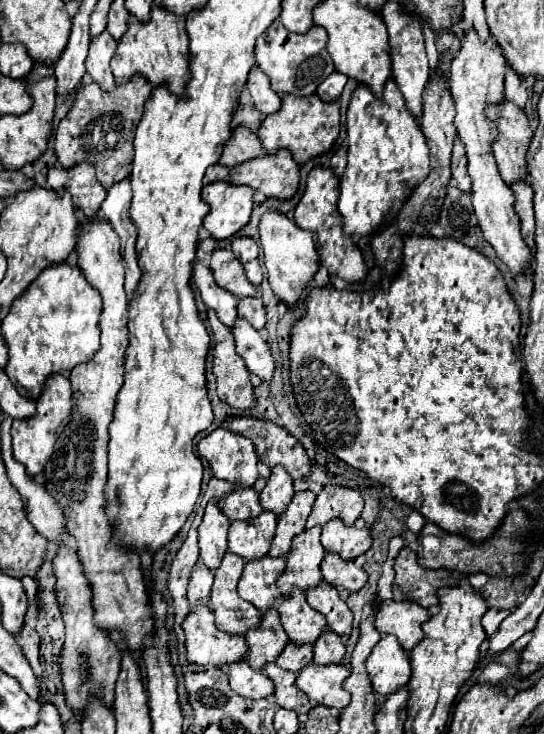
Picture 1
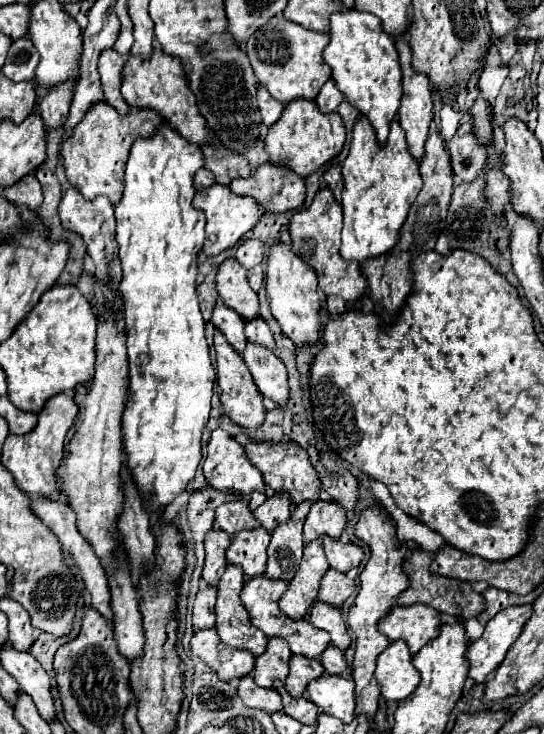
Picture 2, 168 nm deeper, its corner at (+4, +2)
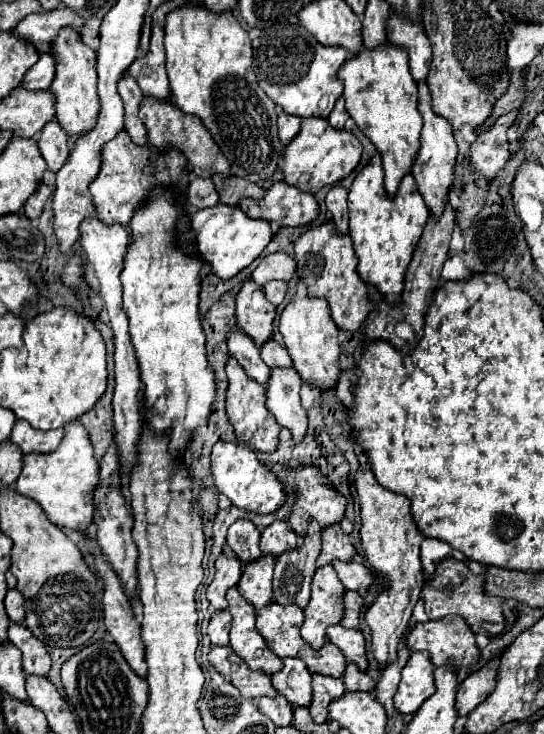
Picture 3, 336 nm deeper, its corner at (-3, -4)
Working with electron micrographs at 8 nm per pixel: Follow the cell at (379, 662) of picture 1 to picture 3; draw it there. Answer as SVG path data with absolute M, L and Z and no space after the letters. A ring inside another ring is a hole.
M426 651L410 653L408 663L402 667L402 679L394 695L394 707L400 713L414 713L434 693L434 665Z

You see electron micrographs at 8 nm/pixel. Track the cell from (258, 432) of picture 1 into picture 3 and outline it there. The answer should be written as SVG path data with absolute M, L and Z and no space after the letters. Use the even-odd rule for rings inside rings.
M278 463L278 465L272 467L272 471L278 475L278 479L282 481L282 485L286 489L294 491L294 503L292 503L288 523L298 535L306 535L306 527L308 527L310 519L316 519L322 527L342 521L344 509L346 509L346 499L338 489L332 487L330 479L322 471L318 471L318 467L314 467L314 465L290 467L290 465L280 465Z

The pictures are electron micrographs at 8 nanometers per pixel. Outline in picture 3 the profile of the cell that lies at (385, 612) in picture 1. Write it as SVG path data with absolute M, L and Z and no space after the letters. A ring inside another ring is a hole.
M458 617L418 623L408 631L406 647L410 651L428 651L434 667L450 663L456 669L462 669L478 659L474 633L464 619Z

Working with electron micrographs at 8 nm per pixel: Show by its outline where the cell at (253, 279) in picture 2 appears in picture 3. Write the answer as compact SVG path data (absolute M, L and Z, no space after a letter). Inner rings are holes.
M268 281L264 287L264 295L270 303L280 305L284 301L284 293L286 293L286 281Z

